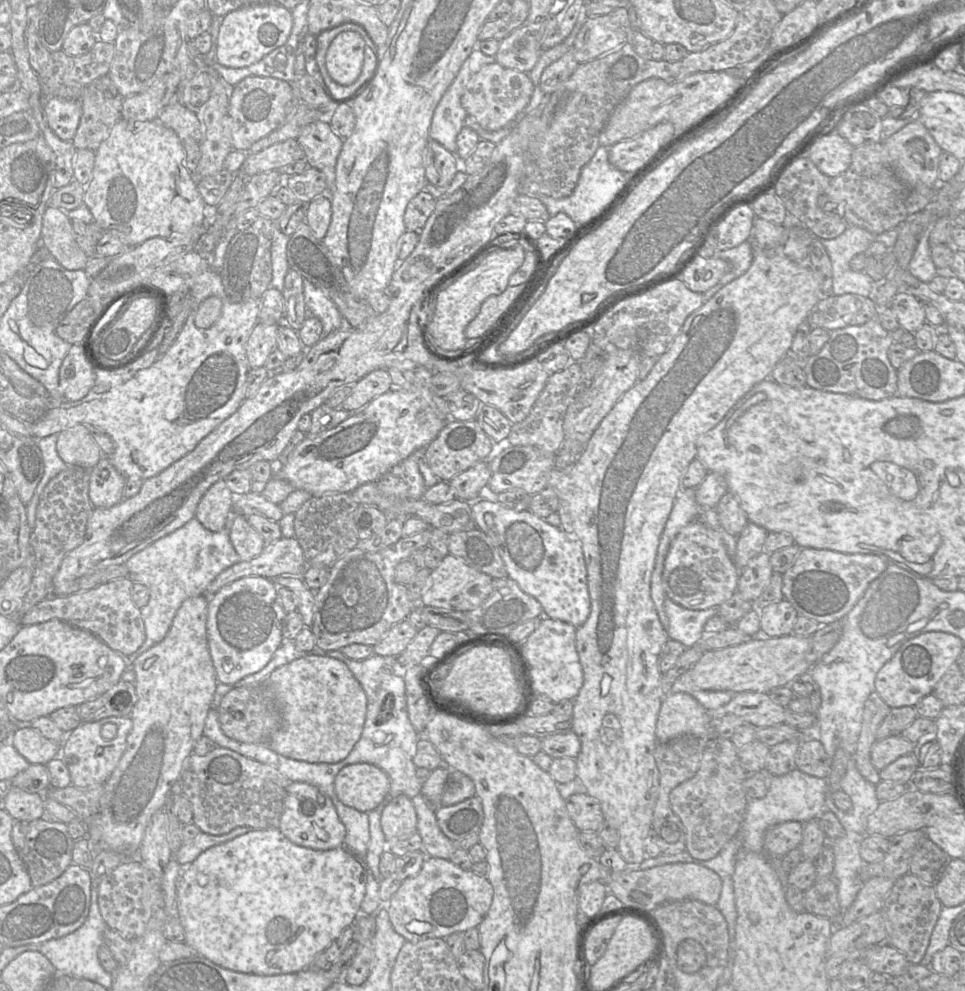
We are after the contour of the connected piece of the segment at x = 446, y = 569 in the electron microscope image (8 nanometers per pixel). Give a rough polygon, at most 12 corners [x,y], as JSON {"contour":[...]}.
{"contour":[[447,554],[417,604],[468,612],[493,578]]}

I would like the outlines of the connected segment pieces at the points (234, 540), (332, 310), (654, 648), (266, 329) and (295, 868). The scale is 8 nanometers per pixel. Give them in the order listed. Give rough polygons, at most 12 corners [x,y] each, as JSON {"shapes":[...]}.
{"shapes":[[[234,513],[228,523],[230,541],[241,561],[250,561],[266,542]],[[303,279],[306,307],[321,321],[323,335],[343,326],[338,308]],[[751,241],[553,469],[591,601],[576,778],[628,864],[659,795],[661,534],[820,272]],[[257,323],[246,344],[250,368],[277,347],[279,324]],[[278,828],[177,880],[184,943],[235,972],[308,965],[361,915],[368,867]]]}

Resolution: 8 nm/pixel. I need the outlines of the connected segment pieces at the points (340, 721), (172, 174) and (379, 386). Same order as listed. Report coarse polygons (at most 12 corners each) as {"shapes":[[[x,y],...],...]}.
{"shapes":[[[308,654],[266,682],[266,743],[309,763],[345,759],[366,694],[346,664]],[[121,118],[84,204],[132,248],[203,223],[182,142]],[[376,369],[353,385],[341,409],[364,408],[394,385],[388,369]]]}

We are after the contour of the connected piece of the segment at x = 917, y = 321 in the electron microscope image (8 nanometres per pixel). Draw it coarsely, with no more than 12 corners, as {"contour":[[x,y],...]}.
{"contour":[[899,292],[890,307],[900,326],[915,333],[927,322],[921,301]]}

